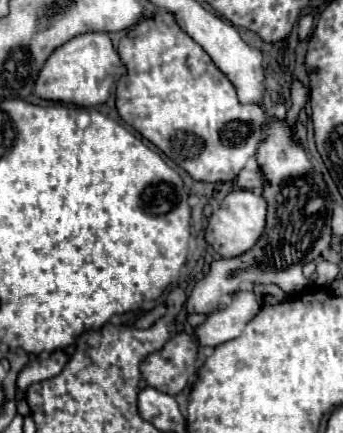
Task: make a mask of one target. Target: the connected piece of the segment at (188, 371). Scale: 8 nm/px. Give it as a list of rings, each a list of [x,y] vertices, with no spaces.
[[[177,333],[163,349],[141,363],[141,375],[151,387],[175,397],[193,377],[195,361],[197,341],[189,333]]]

